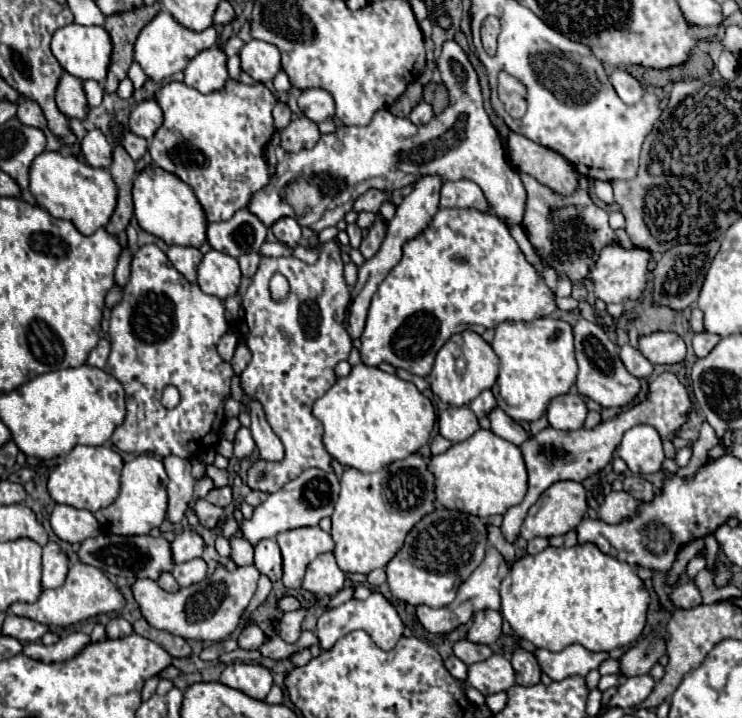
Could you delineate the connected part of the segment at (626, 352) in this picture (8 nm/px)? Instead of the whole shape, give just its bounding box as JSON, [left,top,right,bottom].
[620,345,652,379]

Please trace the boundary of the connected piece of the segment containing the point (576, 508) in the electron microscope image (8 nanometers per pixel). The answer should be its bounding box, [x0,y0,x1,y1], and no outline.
[520,481,588,541]

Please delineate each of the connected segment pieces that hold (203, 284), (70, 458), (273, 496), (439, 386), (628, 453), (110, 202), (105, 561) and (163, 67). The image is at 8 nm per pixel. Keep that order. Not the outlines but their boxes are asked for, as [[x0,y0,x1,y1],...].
[[198,251,242,301],[48,445,122,513],[244,469,340,545],[428,331,500,407],[618,425,664,475],[30,151,116,235],[78,533,172,581],[134,11,218,79]]

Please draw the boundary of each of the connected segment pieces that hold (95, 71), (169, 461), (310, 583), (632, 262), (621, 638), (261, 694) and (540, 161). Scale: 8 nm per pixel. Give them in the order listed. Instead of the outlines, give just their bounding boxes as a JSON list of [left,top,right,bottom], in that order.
[[52,25,112,83],[164,455,194,523],[300,553,346,597],[590,245,648,303],[502,545,650,651],[220,663,272,699],[506,133,580,195]]

